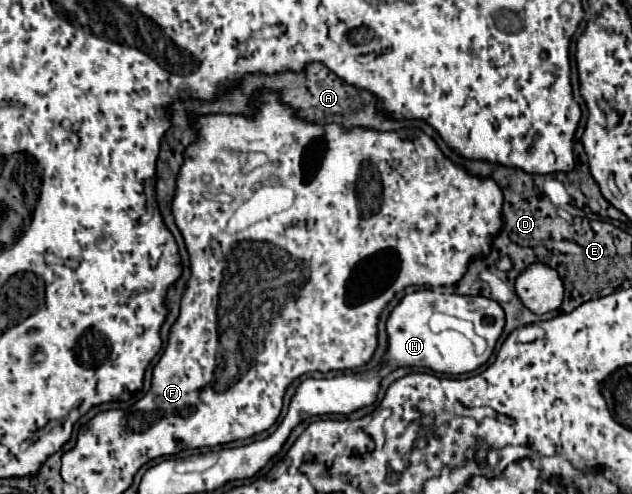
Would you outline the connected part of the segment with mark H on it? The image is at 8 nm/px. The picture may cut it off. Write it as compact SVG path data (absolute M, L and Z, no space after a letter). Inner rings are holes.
M439 289L415 291L415 293L405 295L387 319L389 351L385 355L383 367L389 367L389 369L427 367L427 369L433 369L437 373L447 373L447 375L471 373L491 357L491 353L497 345L497 339L503 333L503 327L505 327L503 307L493 299L443 293ZM433 313L445 313L445 315L453 315L453 317L471 321L473 331L475 331L475 343L457 329L445 329L439 333L431 331L429 321L431 321Z

